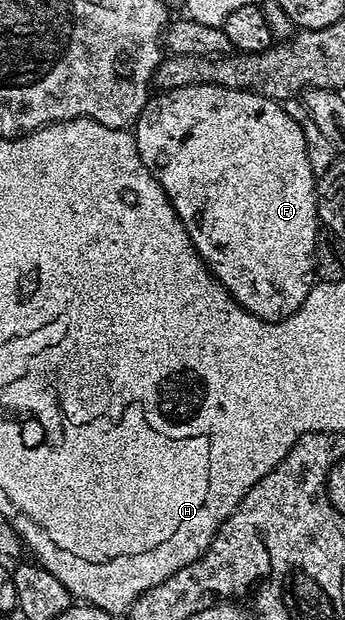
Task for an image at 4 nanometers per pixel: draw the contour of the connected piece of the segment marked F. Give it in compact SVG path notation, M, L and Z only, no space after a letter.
M217 83L210 85L190 85L173 91L160 91L153 94L148 104L142 109L134 124L136 148L138 157L142 157L142 165L150 169L150 173L162 185L166 197L174 205L190 241L196 246L196 252L204 258L213 277L225 287L238 305L245 307L254 317L277 323L285 319L300 308L302 301L310 293L316 279L316 237L318 234L318 220L316 217L316 181L317 172L312 170L310 157L306 149L304 131L286 113L283 102L259 95L253 91L235 91L229 87L219 87Z

